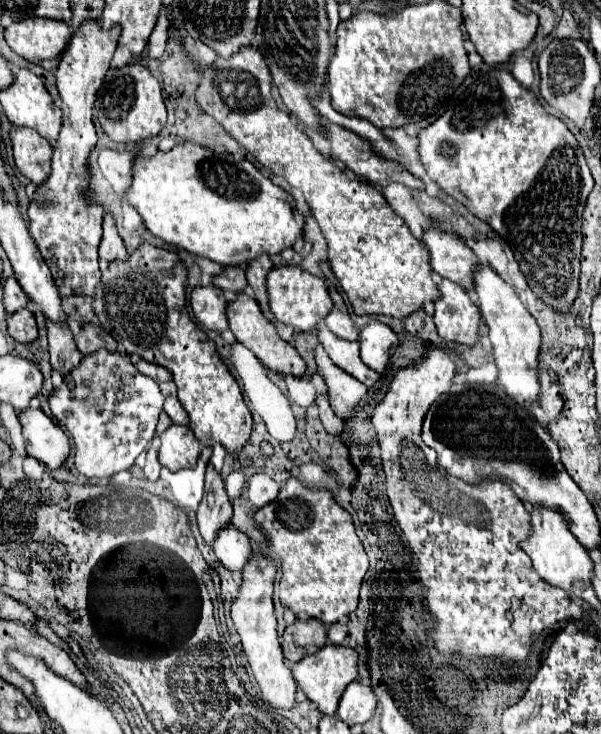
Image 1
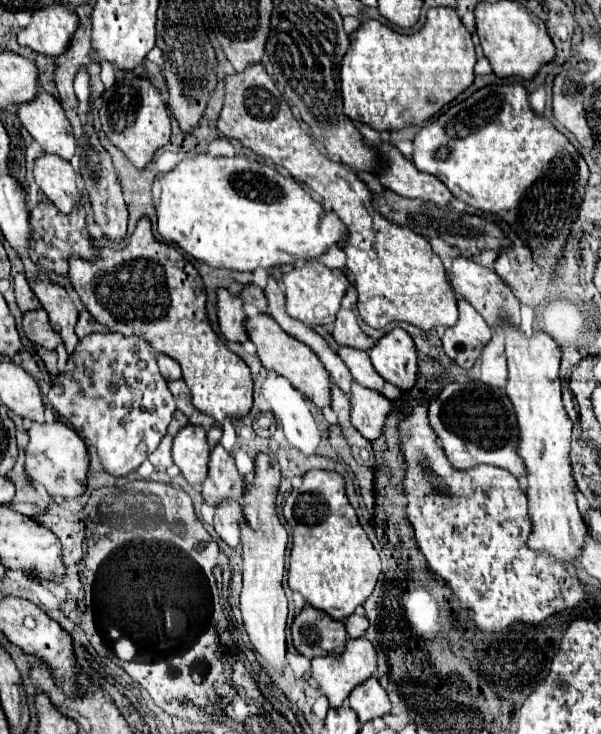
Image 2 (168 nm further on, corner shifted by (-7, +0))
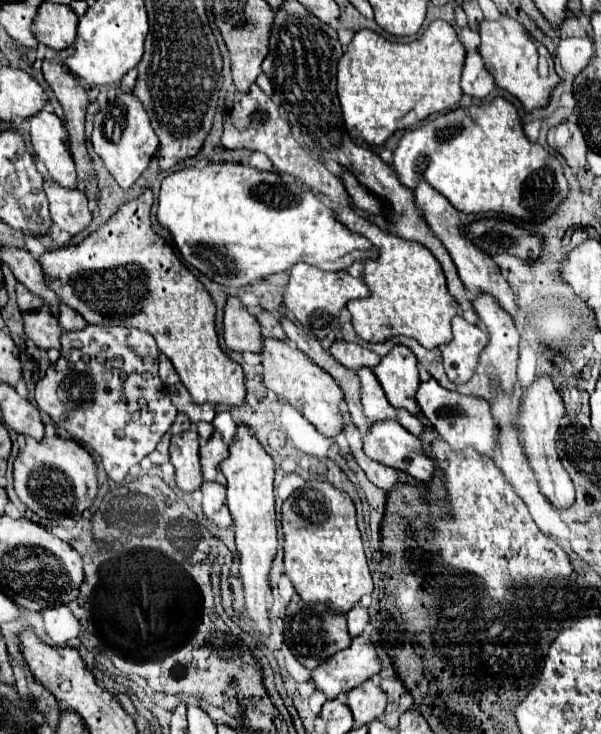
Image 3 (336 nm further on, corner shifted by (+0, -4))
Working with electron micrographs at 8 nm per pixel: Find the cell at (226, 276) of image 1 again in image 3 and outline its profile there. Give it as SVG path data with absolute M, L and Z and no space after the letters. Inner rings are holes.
M262 313L260 317L258 317L258 321L260 321L260 327L262 334L266 337L274 337L274 339L285 340L286 335L284 335L284 329L282 329L282 325L280 325L280 321L278 319L274 319L270 313Z

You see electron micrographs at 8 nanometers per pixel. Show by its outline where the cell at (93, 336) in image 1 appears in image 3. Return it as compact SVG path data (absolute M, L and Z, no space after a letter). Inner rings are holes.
M60 303L58 305L58 323L62 329L76 329L76 327L86 327L86 321L80 313L76 313L74 309L70 309L68 305Z

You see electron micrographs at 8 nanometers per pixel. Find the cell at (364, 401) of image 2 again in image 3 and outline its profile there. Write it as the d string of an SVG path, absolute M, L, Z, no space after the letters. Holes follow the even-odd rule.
M380 421L380 423L370 425L370 433L364 435L364 451L374 461L396 467L396 469L400 469L400 471L412 475L414 479L424 481L424 483L432 481L434 471L436 471L434 461L424 453L420 439L414 437L412 433L404 431L404 427L400 427L400 423L396 423L396 421Z

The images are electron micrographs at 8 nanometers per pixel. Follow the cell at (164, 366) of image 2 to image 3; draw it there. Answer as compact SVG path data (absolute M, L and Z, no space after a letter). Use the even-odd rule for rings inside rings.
M160 355L160 379L166 383L166 385L174 385L180 381L178 373L174 371L174 365L170 363L170 359L166 355Z

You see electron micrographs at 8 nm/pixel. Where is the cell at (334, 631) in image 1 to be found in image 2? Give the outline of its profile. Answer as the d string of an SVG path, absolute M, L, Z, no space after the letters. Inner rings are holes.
M353 613L347 621L345 621L345 627L347 627L347 635L349 637L361 637L365 633L365 629L369 627L369 621L367 617L359 615L359 613Z

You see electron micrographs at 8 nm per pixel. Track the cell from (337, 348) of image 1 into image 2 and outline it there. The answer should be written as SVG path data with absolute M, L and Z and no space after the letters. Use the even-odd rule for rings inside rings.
M339 347L337 355L343 359L343 363L347 365L347 369L351 371L353 379L357 383L361 383L363 387L371 387L371 389L379 389L379 393L387 395L387 399L397 399L401 395L399 387L387 383L373 367L371 367L371 359L367 355L367 351L355 349L355 347Z

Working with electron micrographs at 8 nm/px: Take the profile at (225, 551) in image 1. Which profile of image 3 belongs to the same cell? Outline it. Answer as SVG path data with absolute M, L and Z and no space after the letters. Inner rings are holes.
M206 481L202 485L202 495L204 495L204 501L202 501L204 515L218 527L230 527L232 515L226 503L226 487L216 481Z

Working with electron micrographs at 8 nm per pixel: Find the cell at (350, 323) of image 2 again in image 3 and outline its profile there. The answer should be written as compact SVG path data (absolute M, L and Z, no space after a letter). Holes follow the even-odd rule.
M334 341L330 347L330 355L352 371L358 371L362 367L372 369L376 367L376 363L380 363L380 355L360 347L358 343L348 343L348 341Z

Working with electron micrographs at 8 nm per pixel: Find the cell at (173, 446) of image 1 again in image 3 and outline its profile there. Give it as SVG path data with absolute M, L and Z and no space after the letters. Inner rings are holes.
M184 431L170 441L170 461L176 467L176 485L184 493L198 491L202 485L202 469L198 457L198 433Z

